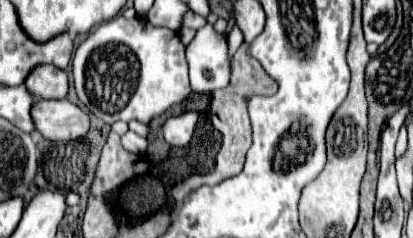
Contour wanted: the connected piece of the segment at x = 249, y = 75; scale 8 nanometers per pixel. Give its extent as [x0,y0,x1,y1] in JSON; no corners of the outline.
[175,43,277,199]

